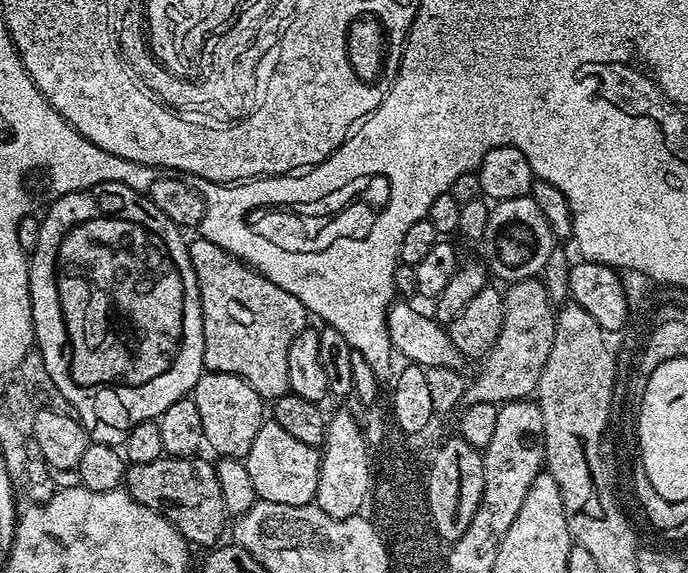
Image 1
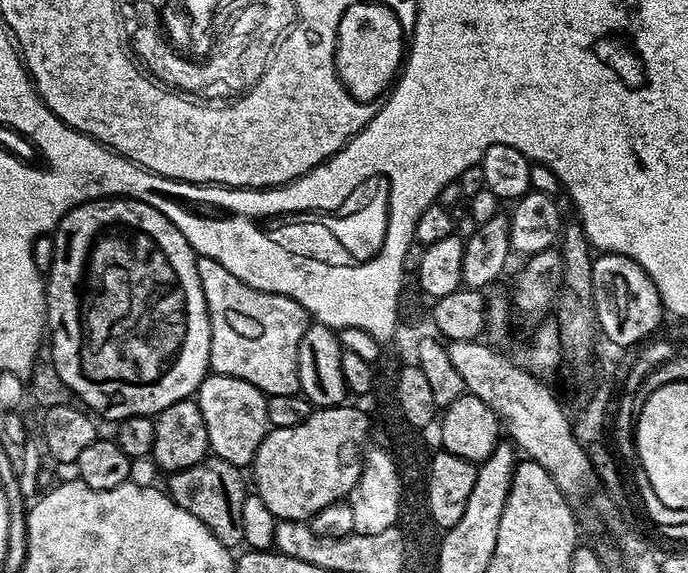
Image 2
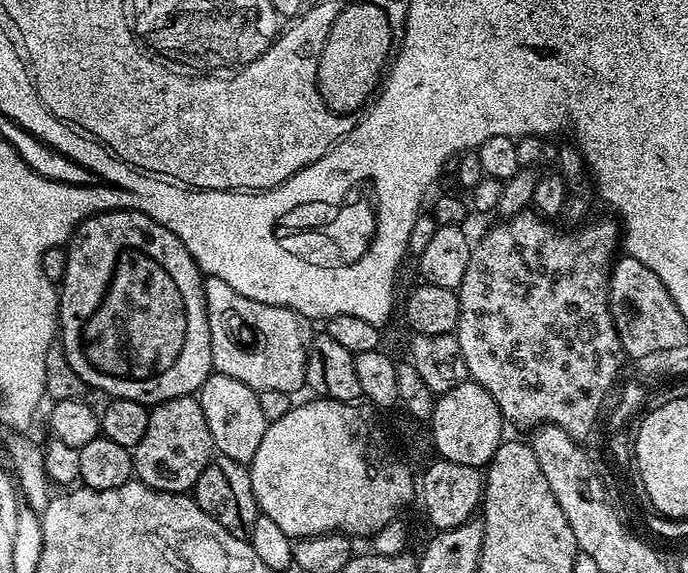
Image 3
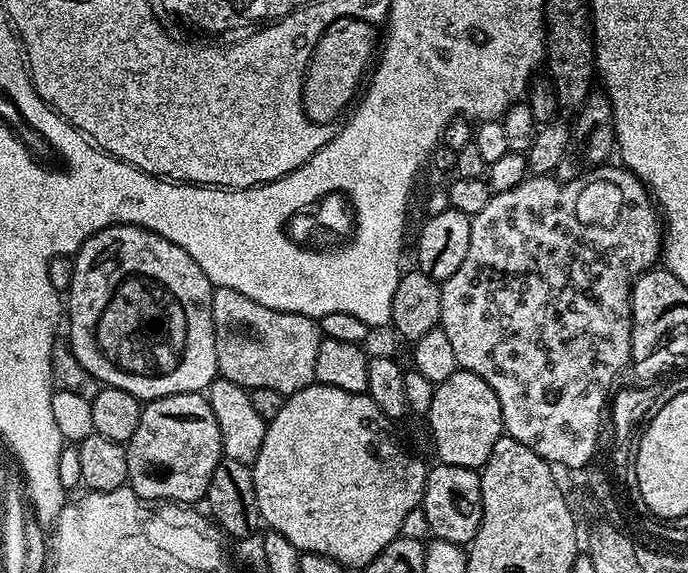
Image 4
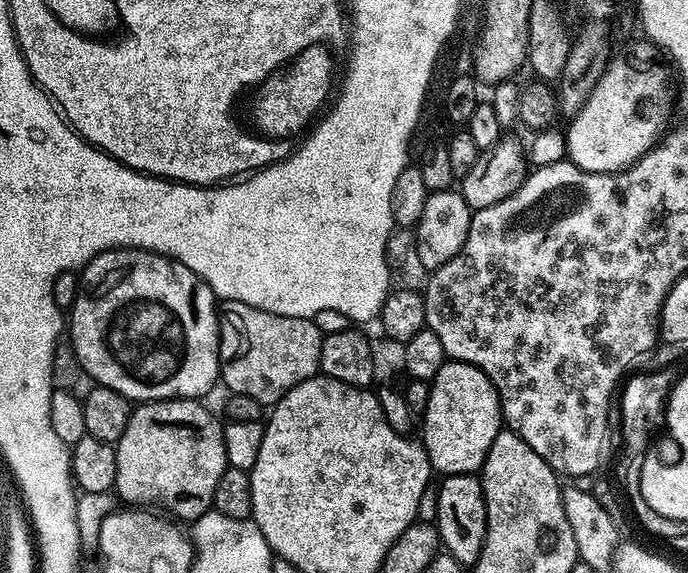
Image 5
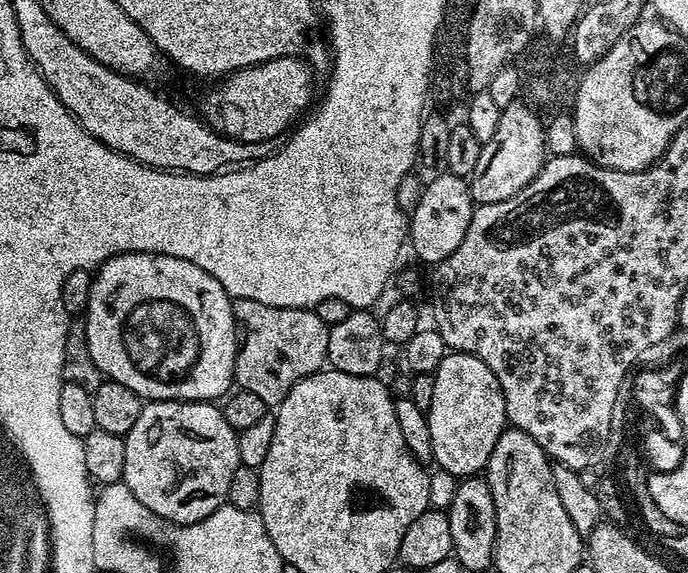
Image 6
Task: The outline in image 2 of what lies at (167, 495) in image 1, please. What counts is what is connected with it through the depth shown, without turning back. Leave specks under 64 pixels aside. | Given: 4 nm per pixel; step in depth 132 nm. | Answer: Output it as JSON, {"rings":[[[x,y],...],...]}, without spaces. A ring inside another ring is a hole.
{"rings":[[[209,455],[186,470],[171,473],[167,477],[166,491],[174,503],[182,506],[182,510],[194,514],[194,518],[203,522],[214,534],[214,538],[218,538],[218,542],[222,542],[230,550],[236,550],[236,547],[244,544],[242,534],[242,506],[246,495],[244,476],[245,473],[230,462]]]}

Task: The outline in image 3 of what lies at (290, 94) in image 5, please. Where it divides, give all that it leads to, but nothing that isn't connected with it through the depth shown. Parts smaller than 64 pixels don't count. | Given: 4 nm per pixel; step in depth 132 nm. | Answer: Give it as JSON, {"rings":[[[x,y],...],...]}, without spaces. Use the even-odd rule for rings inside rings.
{"rings":[[[348,2],[343,5],[330,26],[330,34],[326,38],[322,58],[318,62],[318,86],[331,112],[356,114],[360,107],[363,109],[373,99],[381,83],[382,73],[389,63],[390,53],[393,51],[392,41],[394,35],[391,24],[378,5],[369,2],[363,4]]]}

